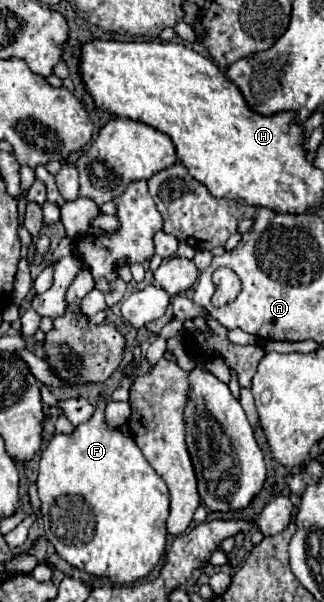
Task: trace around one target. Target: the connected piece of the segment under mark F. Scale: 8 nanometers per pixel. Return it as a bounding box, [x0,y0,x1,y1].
[38,408,168,586]

